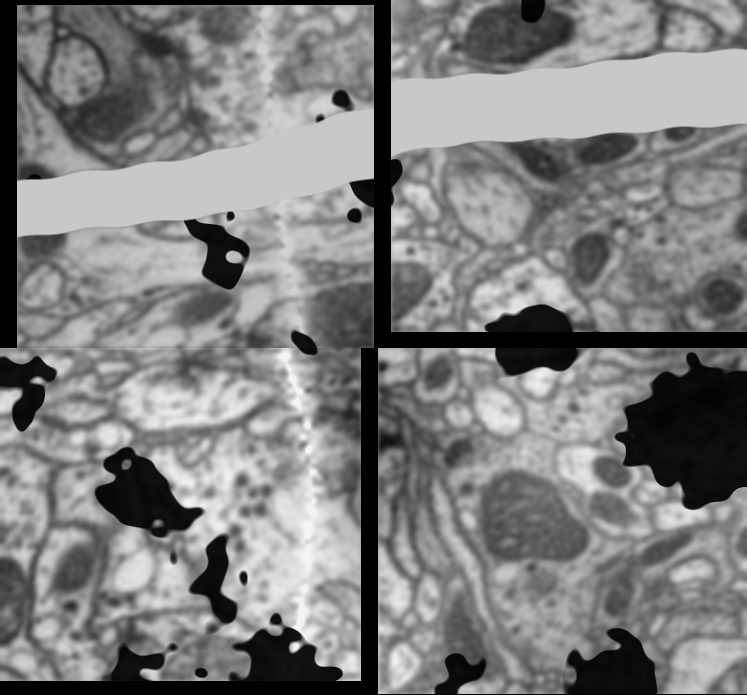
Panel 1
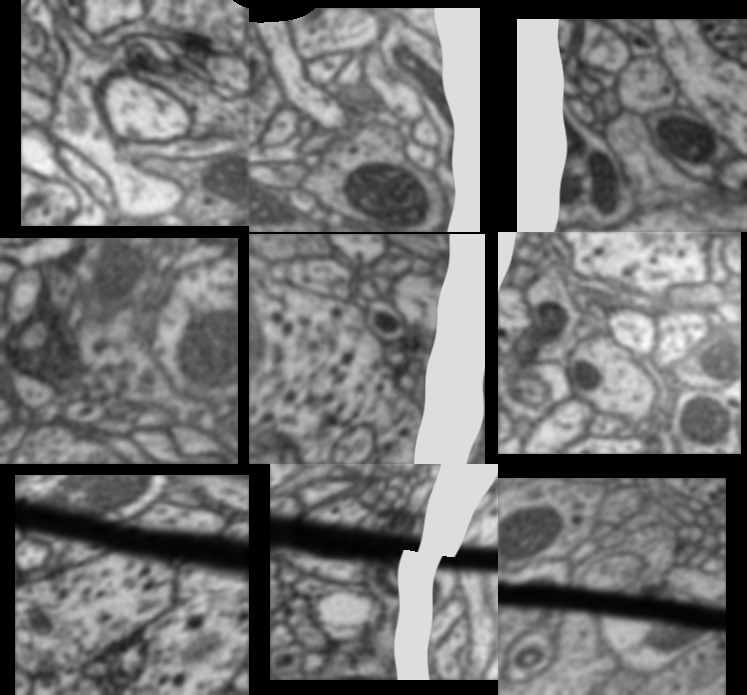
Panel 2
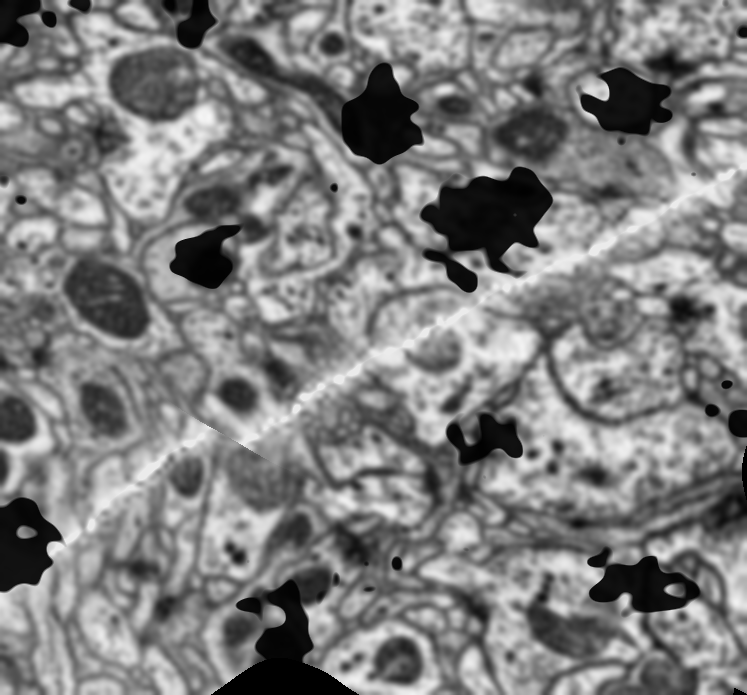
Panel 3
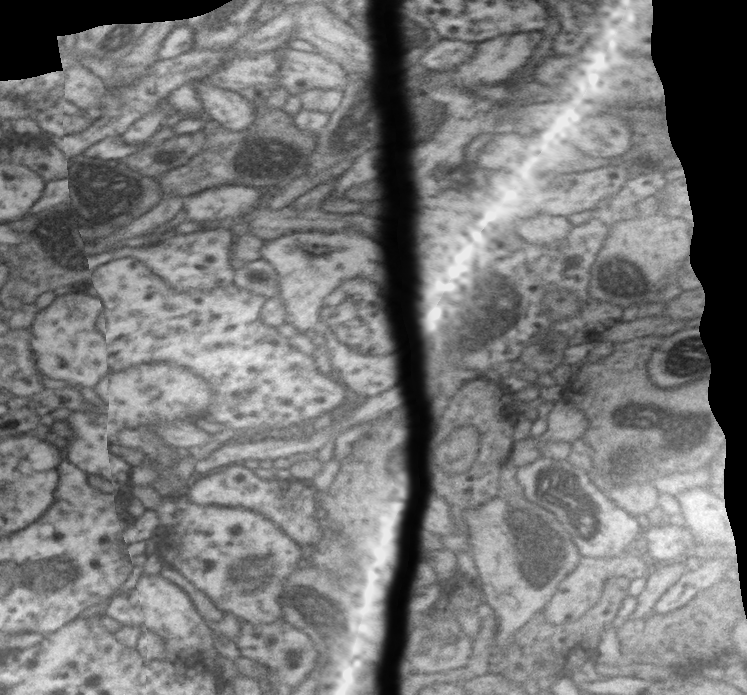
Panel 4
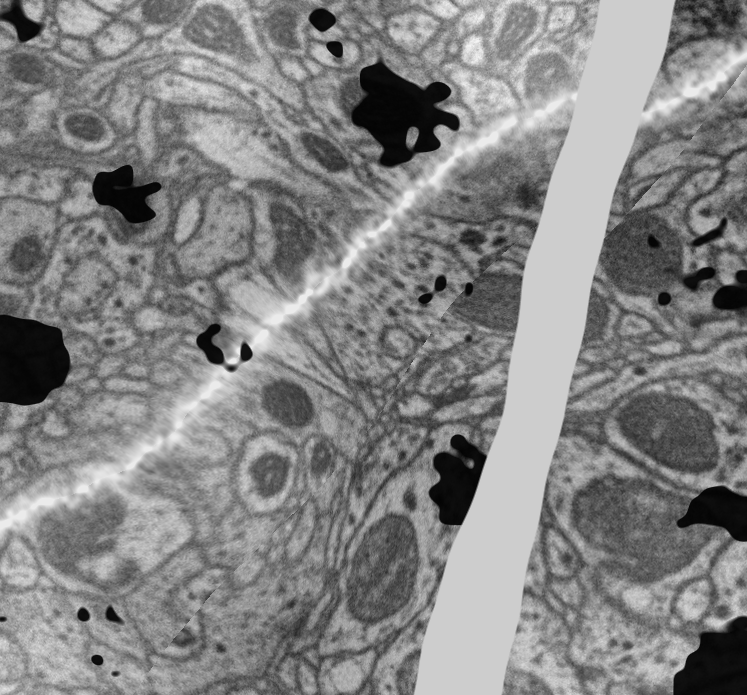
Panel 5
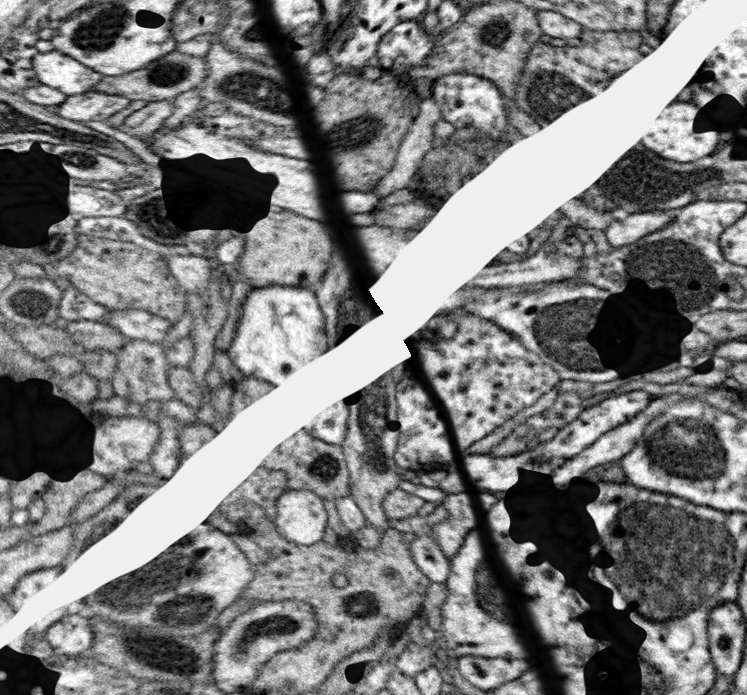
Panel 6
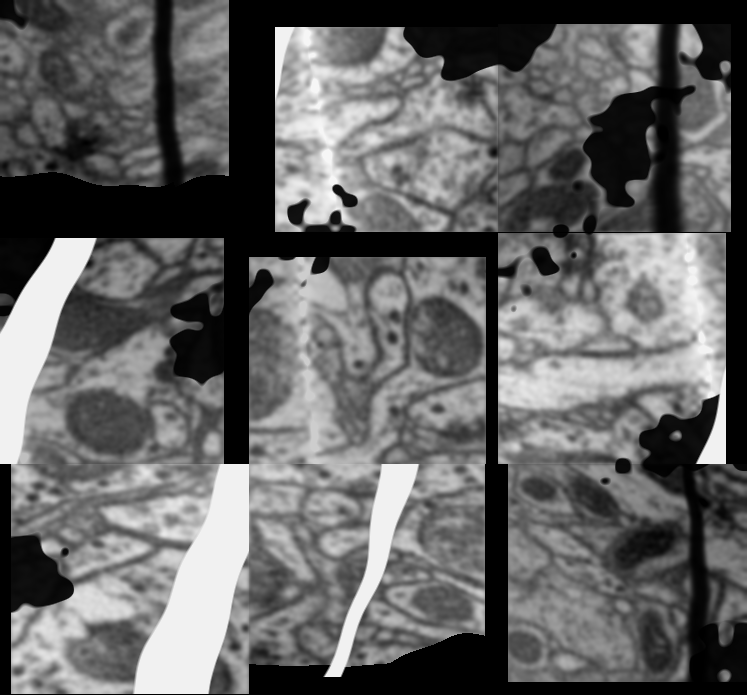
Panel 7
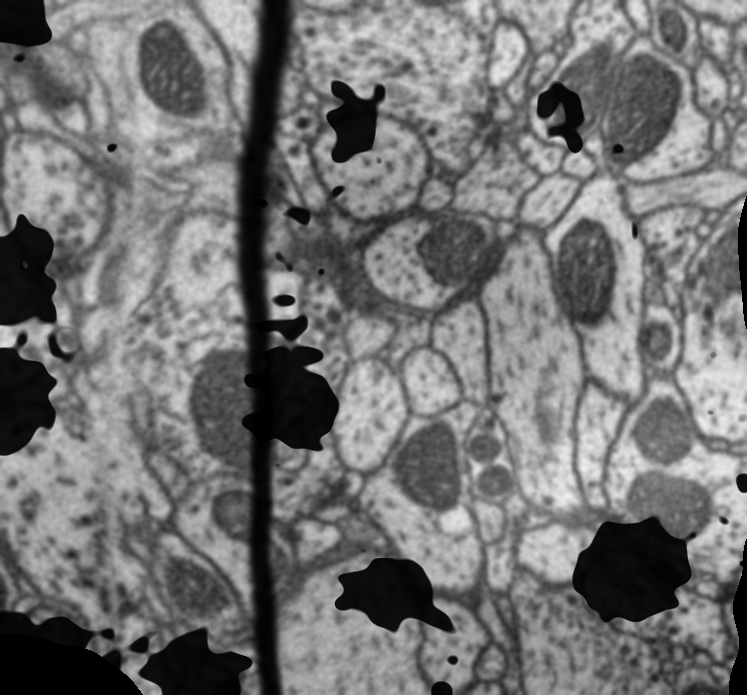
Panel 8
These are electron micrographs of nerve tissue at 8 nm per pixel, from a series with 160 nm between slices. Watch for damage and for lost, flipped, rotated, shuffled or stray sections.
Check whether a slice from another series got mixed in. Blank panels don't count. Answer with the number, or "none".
8

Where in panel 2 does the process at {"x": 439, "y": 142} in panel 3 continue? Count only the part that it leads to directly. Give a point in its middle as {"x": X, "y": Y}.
{"x": 360, "y": 243}

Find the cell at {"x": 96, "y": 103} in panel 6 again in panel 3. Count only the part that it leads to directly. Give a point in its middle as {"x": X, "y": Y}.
{"x": 135, "y": 13}

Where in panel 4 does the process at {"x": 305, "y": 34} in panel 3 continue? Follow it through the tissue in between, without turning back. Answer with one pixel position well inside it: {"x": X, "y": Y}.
{"x": 303, "y": 70}

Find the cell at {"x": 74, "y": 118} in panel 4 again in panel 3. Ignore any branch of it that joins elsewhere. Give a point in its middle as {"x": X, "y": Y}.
{"x": 550, "y": 84}

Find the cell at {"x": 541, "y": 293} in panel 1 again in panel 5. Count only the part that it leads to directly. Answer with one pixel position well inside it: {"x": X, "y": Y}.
{"x": 255, "y": 305}

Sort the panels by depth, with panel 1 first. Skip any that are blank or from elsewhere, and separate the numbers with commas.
1, 7, 6, 5, 2, 4, 3

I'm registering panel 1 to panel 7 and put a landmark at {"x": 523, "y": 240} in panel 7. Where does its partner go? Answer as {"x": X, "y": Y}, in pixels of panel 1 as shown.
{"x": 328, "y": 40}

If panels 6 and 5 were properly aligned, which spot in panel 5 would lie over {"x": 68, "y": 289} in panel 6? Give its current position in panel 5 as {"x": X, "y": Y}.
{"x": 49, "y": 294}

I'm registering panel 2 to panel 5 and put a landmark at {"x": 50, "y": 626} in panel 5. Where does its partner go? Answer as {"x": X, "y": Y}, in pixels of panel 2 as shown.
{"x": 696, "y": 690}

